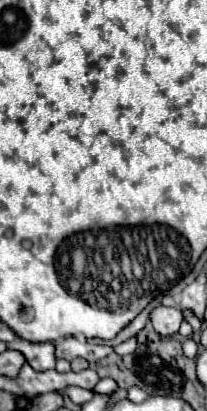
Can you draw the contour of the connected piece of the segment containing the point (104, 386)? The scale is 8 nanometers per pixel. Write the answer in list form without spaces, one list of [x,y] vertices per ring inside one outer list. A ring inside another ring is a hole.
[[[103,378],[93,388],[93,394],[113,394],[117,390],[117,382],[113,378]]]

